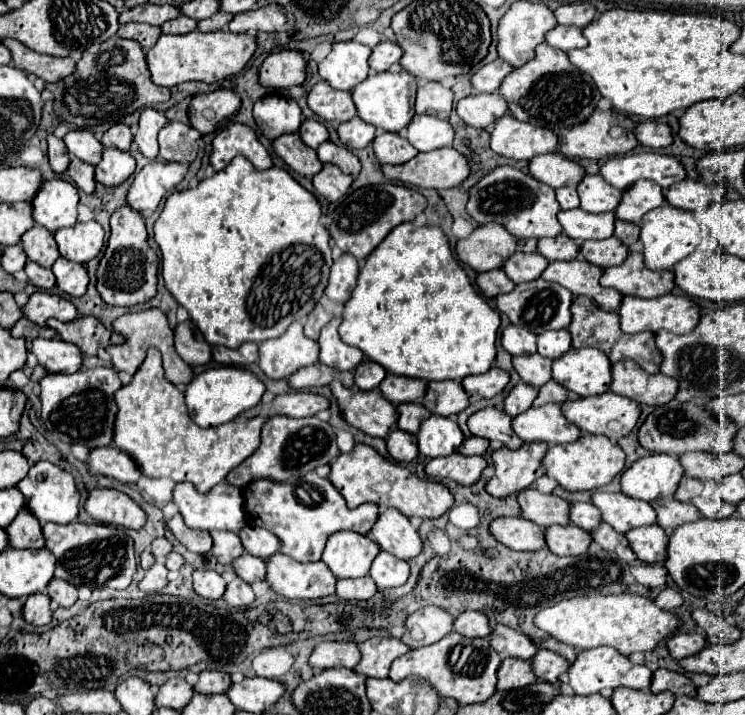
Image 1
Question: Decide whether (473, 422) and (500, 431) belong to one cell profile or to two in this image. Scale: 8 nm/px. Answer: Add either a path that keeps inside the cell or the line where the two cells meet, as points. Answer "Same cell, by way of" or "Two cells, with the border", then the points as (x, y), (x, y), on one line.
Same cell, by way of (488, 422)

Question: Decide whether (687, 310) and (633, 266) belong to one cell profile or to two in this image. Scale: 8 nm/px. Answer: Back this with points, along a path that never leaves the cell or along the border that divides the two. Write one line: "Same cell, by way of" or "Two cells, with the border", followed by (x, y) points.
Two cells, with the border (623, 296), (631, 295), (642, 299), (655, 299), (661, 297), (662, 295), (667, 295), (668, 293), (672, 292)

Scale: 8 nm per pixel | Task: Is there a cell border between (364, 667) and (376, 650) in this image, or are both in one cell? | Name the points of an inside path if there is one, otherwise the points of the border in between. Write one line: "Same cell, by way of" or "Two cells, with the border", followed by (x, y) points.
Same cell, by way of (371, 659)

